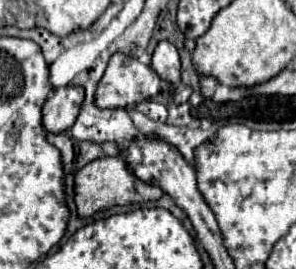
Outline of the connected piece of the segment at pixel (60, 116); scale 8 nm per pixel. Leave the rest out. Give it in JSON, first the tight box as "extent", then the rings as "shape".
{"extent":[42,87,84,133],"shape":[[[60,87],[52,97],[46,99],[42,107],[42,127],[48,133],[62,133],[74,125],[78,117],[84,91],[80,87]]]}

